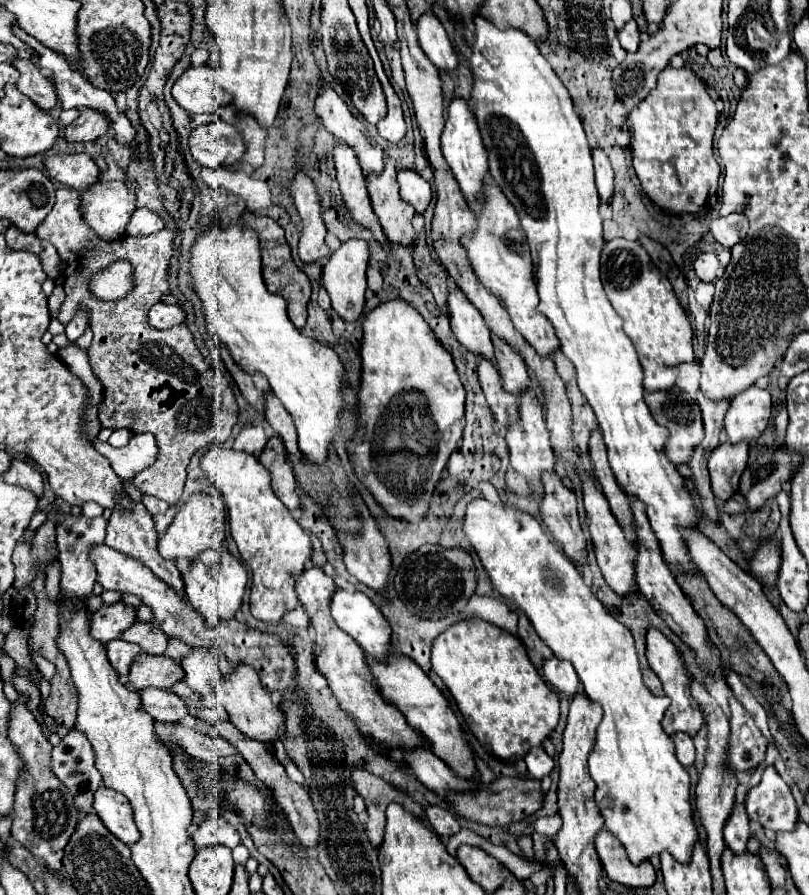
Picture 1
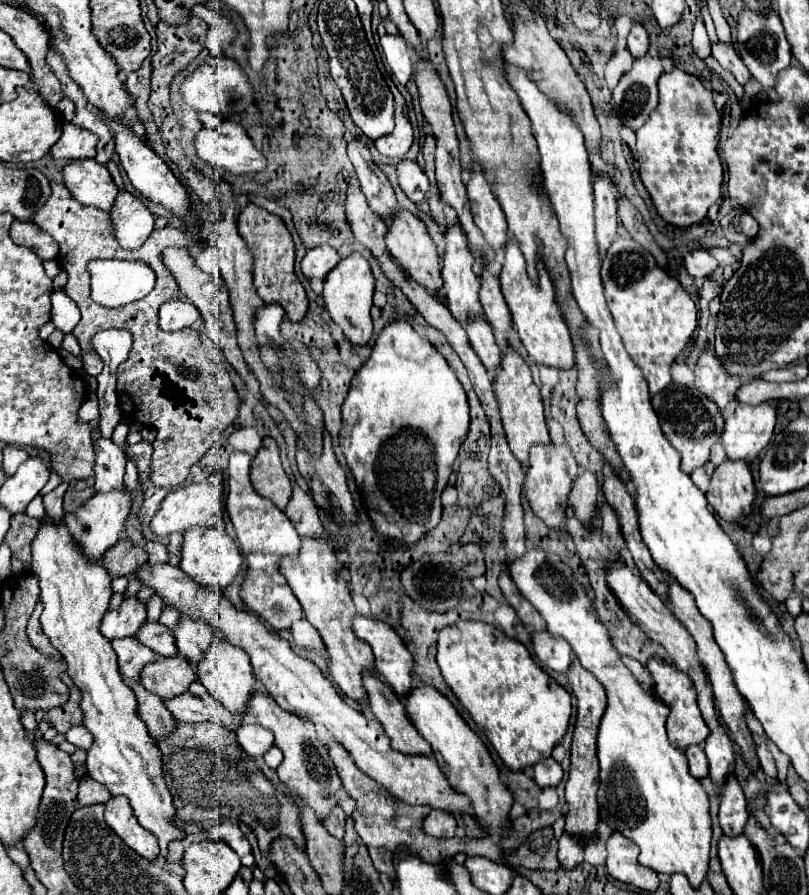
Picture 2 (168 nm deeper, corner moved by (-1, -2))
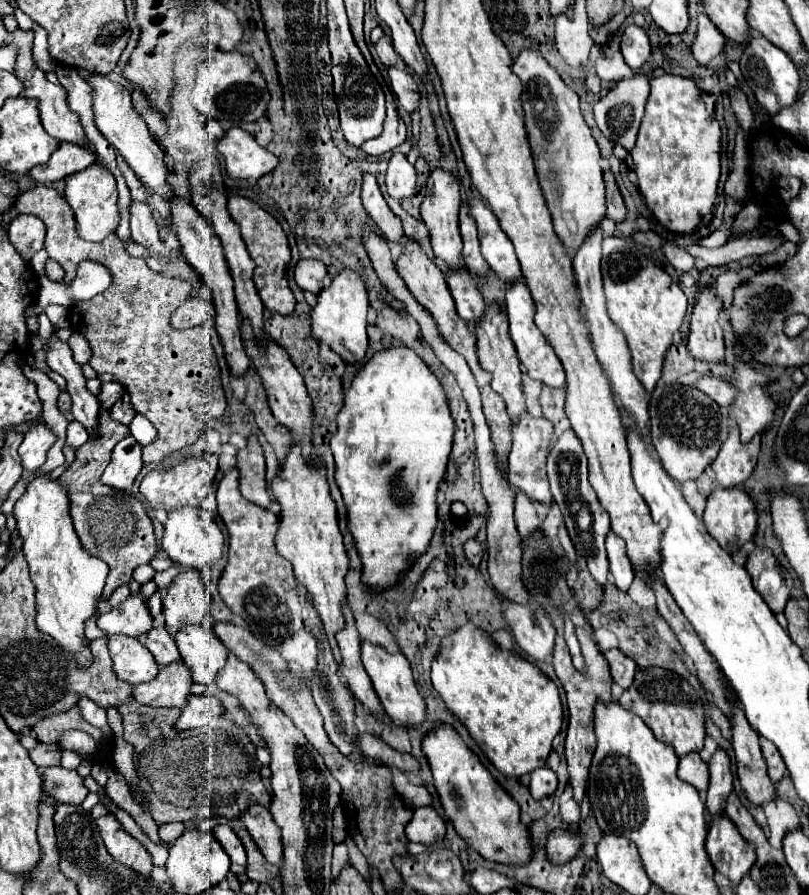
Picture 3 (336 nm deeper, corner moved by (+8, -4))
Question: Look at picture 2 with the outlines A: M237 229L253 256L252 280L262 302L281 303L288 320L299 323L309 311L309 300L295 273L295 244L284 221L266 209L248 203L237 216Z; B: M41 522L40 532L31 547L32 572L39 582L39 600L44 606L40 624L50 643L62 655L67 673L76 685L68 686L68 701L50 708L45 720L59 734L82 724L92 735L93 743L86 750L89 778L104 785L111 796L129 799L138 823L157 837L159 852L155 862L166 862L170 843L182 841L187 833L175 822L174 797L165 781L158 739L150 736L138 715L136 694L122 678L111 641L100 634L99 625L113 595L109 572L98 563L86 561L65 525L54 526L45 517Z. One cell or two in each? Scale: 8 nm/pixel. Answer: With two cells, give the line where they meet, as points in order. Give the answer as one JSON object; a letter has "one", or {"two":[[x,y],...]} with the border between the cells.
{"A":"one","B":{"two":[[76,686],[80,694],[78,705],[81,711],[82,723]]}}

